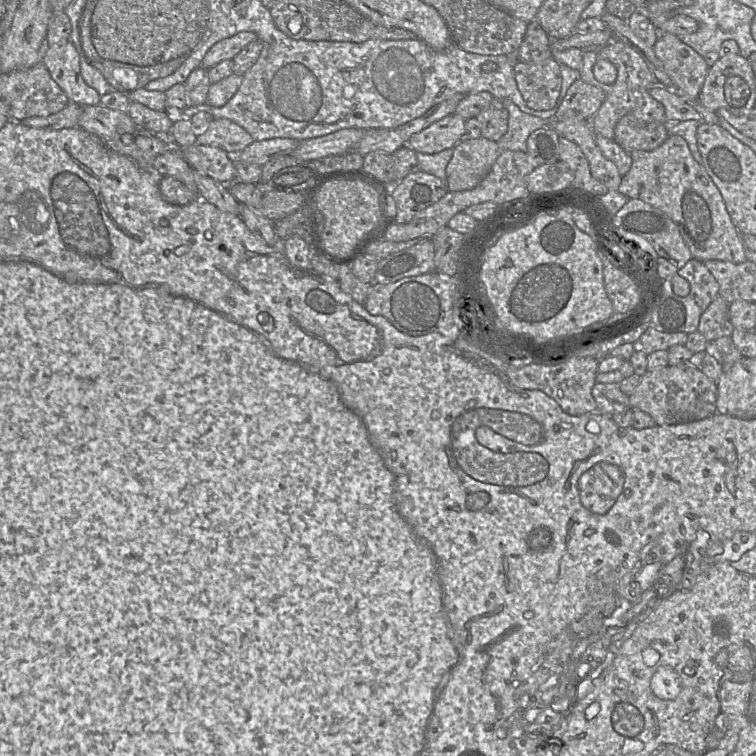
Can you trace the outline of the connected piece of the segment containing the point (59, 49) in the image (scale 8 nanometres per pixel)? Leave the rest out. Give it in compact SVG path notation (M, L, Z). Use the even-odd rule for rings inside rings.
M70 40L64 44L45 46L41 62L70 102L81 106L100 103L101 96L82 78L79 54Z

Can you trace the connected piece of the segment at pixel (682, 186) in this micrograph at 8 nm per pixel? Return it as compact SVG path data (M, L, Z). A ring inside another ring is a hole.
M669 135L656 149L633 151L630 155L632 165L622 177L618 189L621 194L663 211L678 226L693 258L734 263L747 260L740 232L731 220L720 191L705 167L695 161L683 137Z

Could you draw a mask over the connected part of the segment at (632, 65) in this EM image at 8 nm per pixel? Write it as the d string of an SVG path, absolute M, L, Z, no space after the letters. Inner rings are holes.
M616 40L597 49L583 50L582 67L579 71L580 79L584 82L602 89L606 99L598 112L590 120L595 135L614 139L614 130L618 121L627 114L632 114L639 121L645 123L667 123L665 107L655 100L649 93L653 87L663 87L648 68L644 59L631 47L622 41ZM600 59L606 59L617 68L617 78L613 84L604 84L596 80L593 67Z

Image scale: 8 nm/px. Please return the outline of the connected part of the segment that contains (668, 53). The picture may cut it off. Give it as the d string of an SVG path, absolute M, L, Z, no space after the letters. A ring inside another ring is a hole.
M660 34L654 52L678 92L697 100L709 67L704 58L673 34Z

